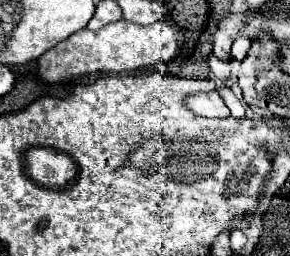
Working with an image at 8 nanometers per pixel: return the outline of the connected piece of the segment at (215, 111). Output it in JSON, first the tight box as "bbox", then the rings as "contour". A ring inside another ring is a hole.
{"bbox":[185,90,229,118],"contour":[[[216,90],[187,96],[185,106],[205,118],[227,118],[229,116],[229,108],[225,106],[223,98]]]}

